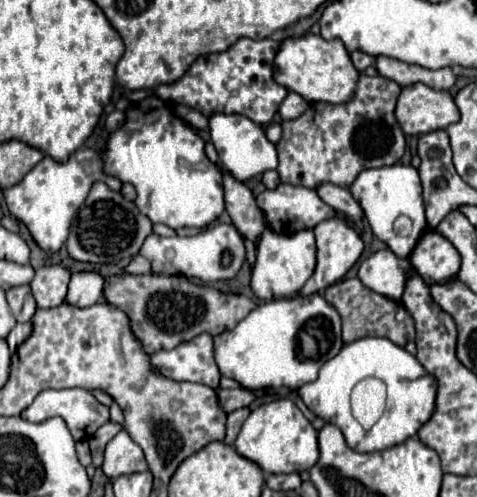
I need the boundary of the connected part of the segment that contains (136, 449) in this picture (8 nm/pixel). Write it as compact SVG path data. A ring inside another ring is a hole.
M121 430L105 448L105 462L101 466L103 474L111 480L147 470L147 460L139 444L131 440L131 436Z

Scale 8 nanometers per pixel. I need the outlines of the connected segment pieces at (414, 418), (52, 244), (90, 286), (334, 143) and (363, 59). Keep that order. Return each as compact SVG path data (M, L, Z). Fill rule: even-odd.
M361 338L351 344L345 344L335 358L327 360L321 366L319 378L315 382L309 382L299 388L299 396L303 398L305 406L315 416L323 418L327 424L335 424L343 432L349 448L353 448L355 452L385 450L415 436L435 410L435 394L435 378L425 372L425 368L417 362L413 354L387 338ZM363 378L379 378L387 386L387 408L369 430L365 430L353 418L349 408L349 394L353 386Z
M81 148L71 154L67 162L55 162L53 158L45 156L17 186L5 190L3 194L11 216L27 226L37 246L49 252L59 252L69 236L69 226L75 212L85 202L89 188L97 180L105 182L111 190L121 190L121 182L103 172L103 154L99 150Z
M77 272L77 274L73 274L65 302L75 304L77 308L87 308L91 304L101 302L103 282L105 280L97 272Z
M361 74L355 98L351 102L345 102L345 104L317 102L317 104L311 104L303 116L283 122L281 124L283 136L277 144L277 156L279 156L277 172L281 176L281 182L305 186L311 190L315 190L323 182L331 182L335 186L347 188L351 186L355 176L365 168L381 168L381 166L397 164L405 154L405 134L395 118L395 104L397 104L399 92L401 92L401 86L389 78L383 78L383 76L371 78Z
M359 50L351 52L351 60L353 60L353 64L355 64L355 68L357 68L359 72L363 72L367 66L371 66L371 64L375 62L373 56L367 56L365 52L359 52Z

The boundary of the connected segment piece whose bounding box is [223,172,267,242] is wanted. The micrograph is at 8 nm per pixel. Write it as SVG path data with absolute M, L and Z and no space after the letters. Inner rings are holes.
M223 172L223 188L225 188L225 208L239 230L241 236L249 238L251 242L267 228L263 212L257 208L251 190L235 180L229 172Z

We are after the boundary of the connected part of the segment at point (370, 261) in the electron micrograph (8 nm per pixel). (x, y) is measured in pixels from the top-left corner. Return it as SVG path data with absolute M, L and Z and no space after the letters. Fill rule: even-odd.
M383 248L361 262L359 280L373 292L399 300L409 270L413 270L409 258L399 258L389 248Z

